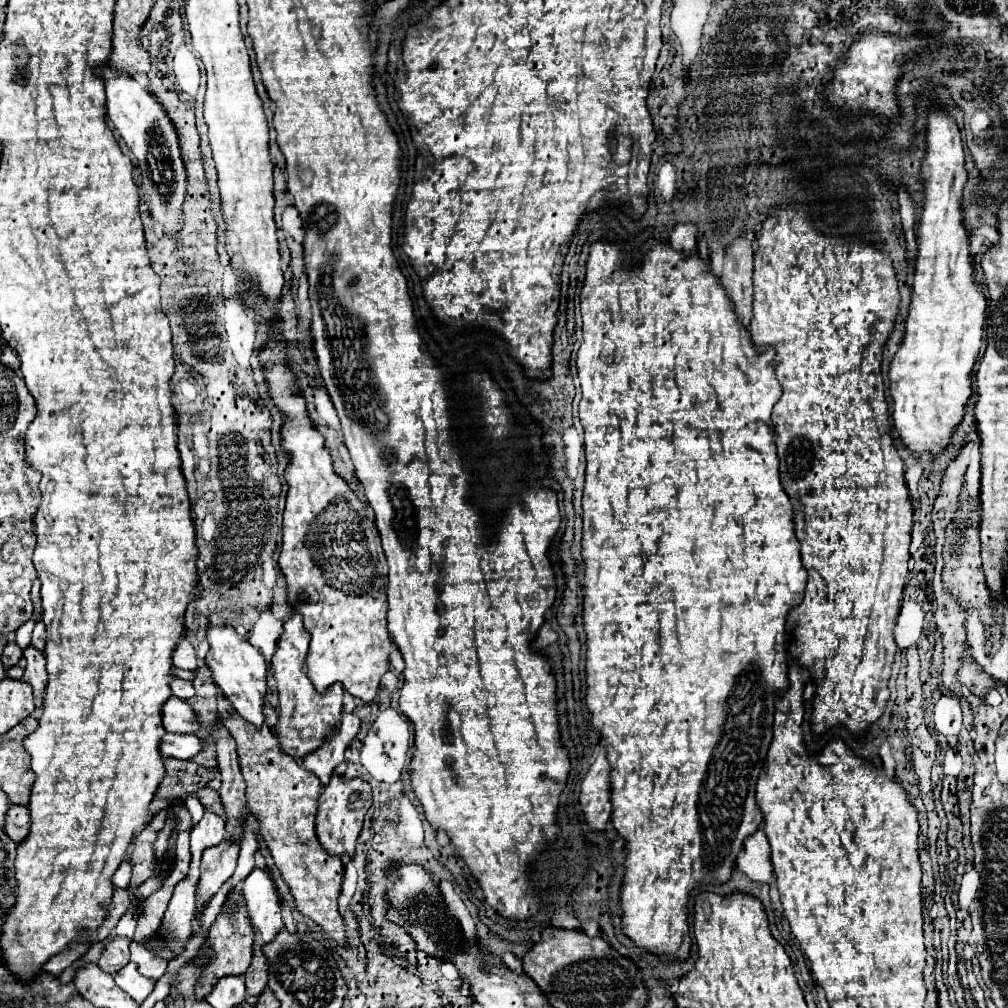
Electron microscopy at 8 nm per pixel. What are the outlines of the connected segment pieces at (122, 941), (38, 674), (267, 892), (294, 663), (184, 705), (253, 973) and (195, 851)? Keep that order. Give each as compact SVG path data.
M115 937L113 943L107 945L107 949L103 951L101 959L99 959L99 967L111 975L115 975L121 967L125 967L129 963L129 943L125 937Z
M29 645L29 647L23 649L23 657L27 659L23 681L27 681L33 687L35 705L41 707L41 699L43 699L43 691L45 691L45 683L47 683L47 671L45 671L43 651L39 651L33 645Z
M255 867L251 871L251 875L243 881L243 897L247 901L249 919L253 923L253 929L257 933L257 937L261 939L263 945L267 945L267 941L273 941L273 937L279 935L279 929L285 927L285 923L281 919L281 897L277 893L277 885L275 885L273 877L267 873L267 869Z
M295 611L285 621L283 635L277 643L277 651L271 657L273 677L277 681L279 703L281 703L281 713L279 713L279 723L277 723L279 743L281 743L281 749L293 757L295 755L303 757L303 755L315 751L321 745L323 737L331 731L331 727L339 725L339 717L341 717L341 709L343 709L343 703L341 703L343 685L335 683L325 693L317 693L313 689L311 679L307 677L305 657L307 657L307 629L303 627L301 613Z
M171 697L163 705L163 727L169 733L195 733L199 731L201 725L199 725L197 713L187 701L179 697Z
M261 947L253 951L251 965L245 973L245 985L247 985L247 993L255 997L267 987L267 957L263 957Z
M205 809L201 821L191 829L191 855L193 857L199 855L199 859L201 859L203 849L221 843L227 837L225 835L227 831L223 829L223 825L225 825L225 821L219 815Z

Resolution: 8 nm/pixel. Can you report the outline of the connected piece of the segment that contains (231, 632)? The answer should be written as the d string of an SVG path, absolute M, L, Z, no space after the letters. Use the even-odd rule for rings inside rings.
M209 625L207 629L207 639L209 639L209 653L205 657L205 663L209 665L213 673L213 681L221 687L223 695L231 701L235 711L249 723L253 723L257 729L263 723L263 705L267 703L267 663L263 655L249 645L241 635L231 625L223 627L213 627Z

